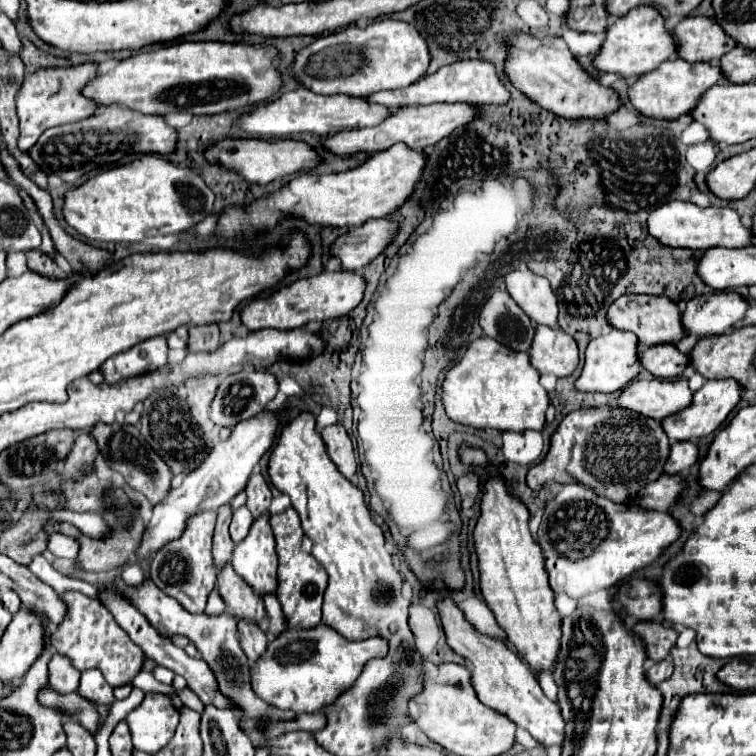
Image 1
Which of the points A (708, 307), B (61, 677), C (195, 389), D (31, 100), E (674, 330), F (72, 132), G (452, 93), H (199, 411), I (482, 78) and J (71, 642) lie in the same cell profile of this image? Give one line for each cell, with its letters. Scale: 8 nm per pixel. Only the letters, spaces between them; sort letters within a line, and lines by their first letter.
A
B
C H
D
E
F
G I
J

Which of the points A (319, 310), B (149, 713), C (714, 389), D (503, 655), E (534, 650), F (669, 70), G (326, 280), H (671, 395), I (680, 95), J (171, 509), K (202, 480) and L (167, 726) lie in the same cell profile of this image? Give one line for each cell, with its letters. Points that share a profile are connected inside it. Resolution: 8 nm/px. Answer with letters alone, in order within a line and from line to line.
A G
B L
C
D
E
F I
H
J K

